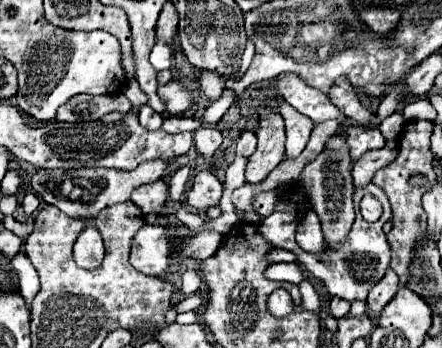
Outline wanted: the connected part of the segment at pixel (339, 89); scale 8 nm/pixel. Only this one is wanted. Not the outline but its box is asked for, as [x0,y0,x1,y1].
[330,79,378,127]

